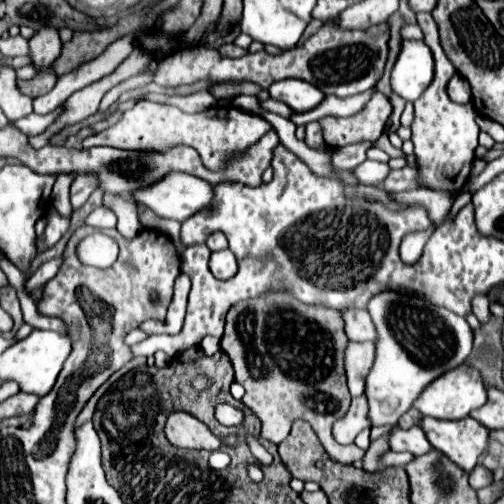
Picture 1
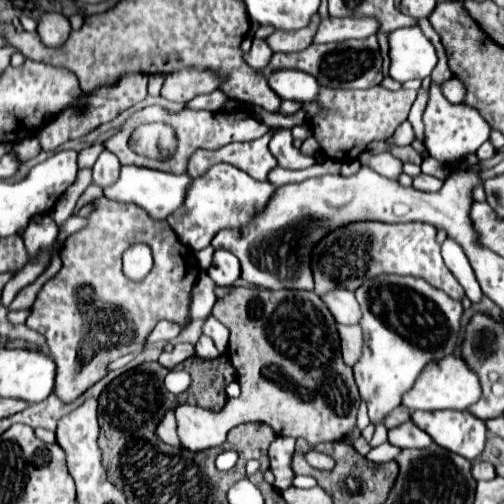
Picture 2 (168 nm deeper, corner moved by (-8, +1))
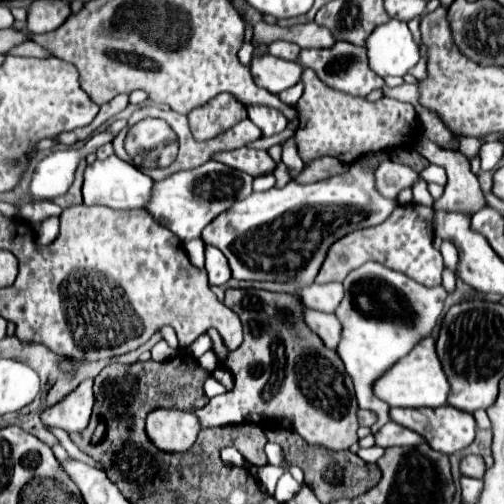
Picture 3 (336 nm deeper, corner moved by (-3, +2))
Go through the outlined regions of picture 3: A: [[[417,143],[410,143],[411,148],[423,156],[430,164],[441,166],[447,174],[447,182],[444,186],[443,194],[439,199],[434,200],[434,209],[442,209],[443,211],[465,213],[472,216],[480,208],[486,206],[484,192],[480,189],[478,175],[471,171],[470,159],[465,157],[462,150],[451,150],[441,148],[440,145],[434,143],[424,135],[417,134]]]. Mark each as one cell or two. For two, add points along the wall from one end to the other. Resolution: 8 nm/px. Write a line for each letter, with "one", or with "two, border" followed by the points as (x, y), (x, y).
A: one

